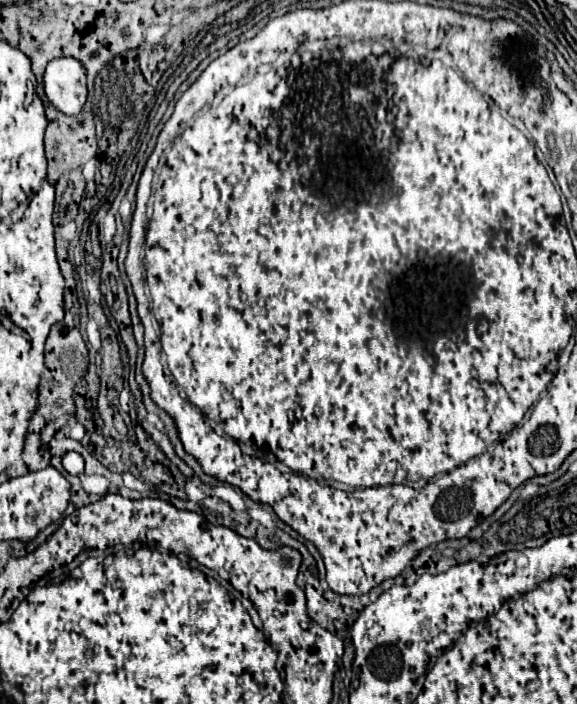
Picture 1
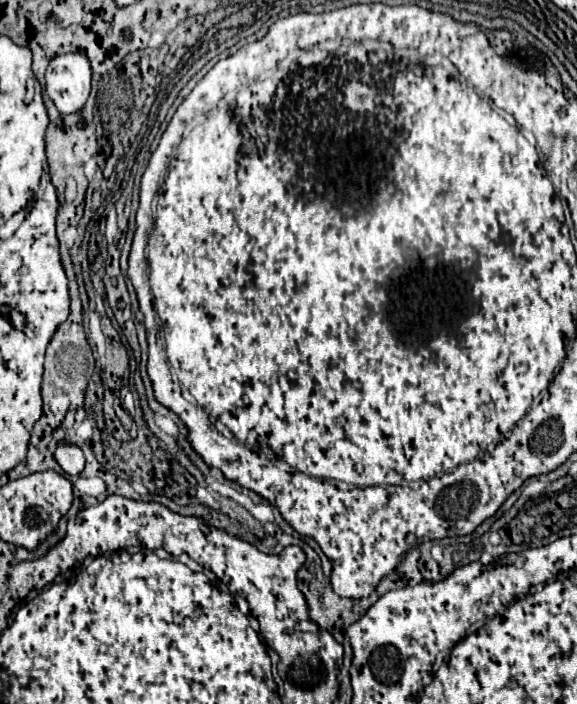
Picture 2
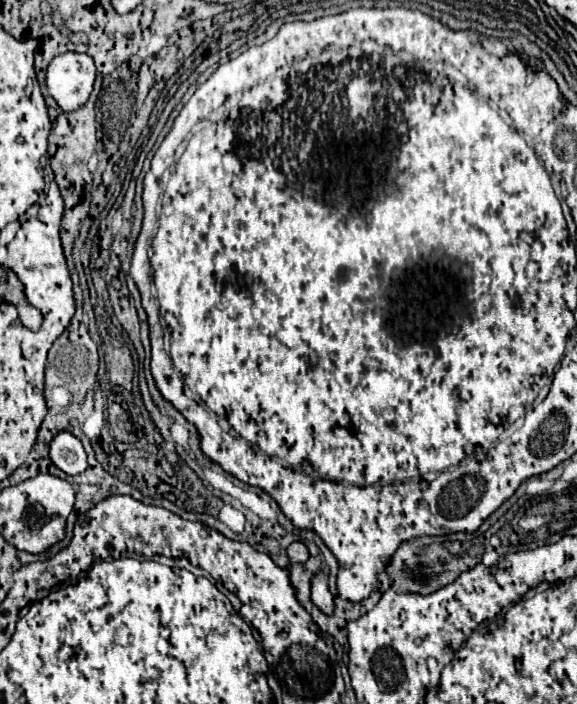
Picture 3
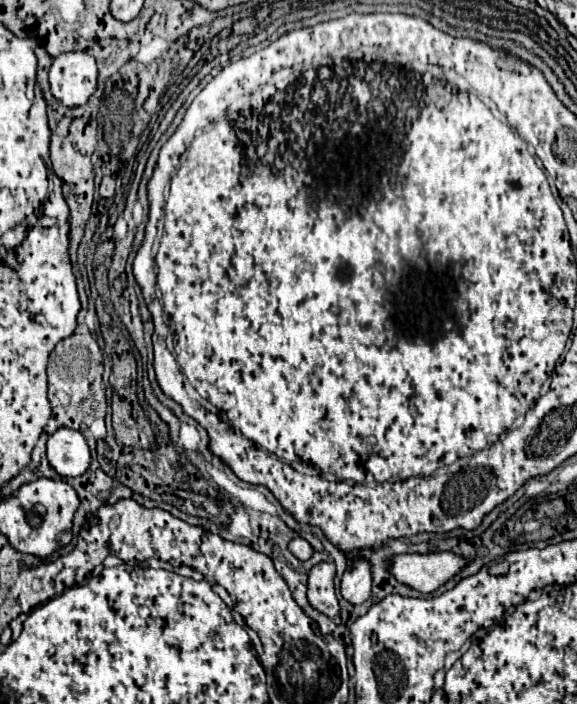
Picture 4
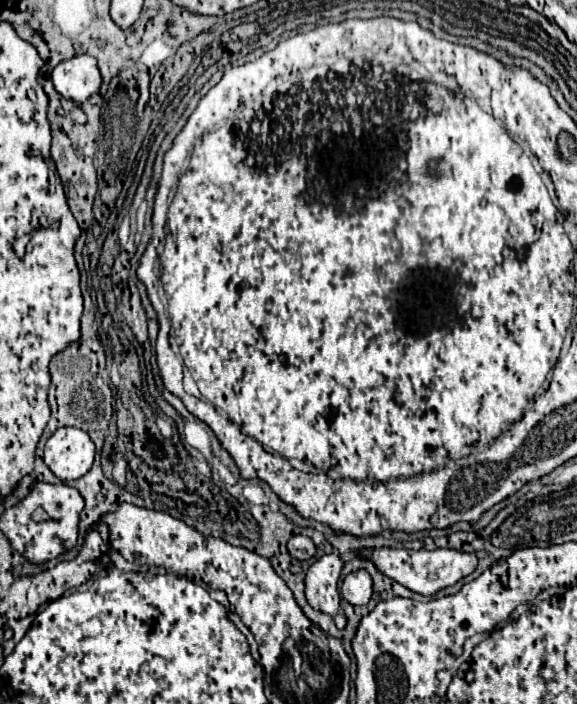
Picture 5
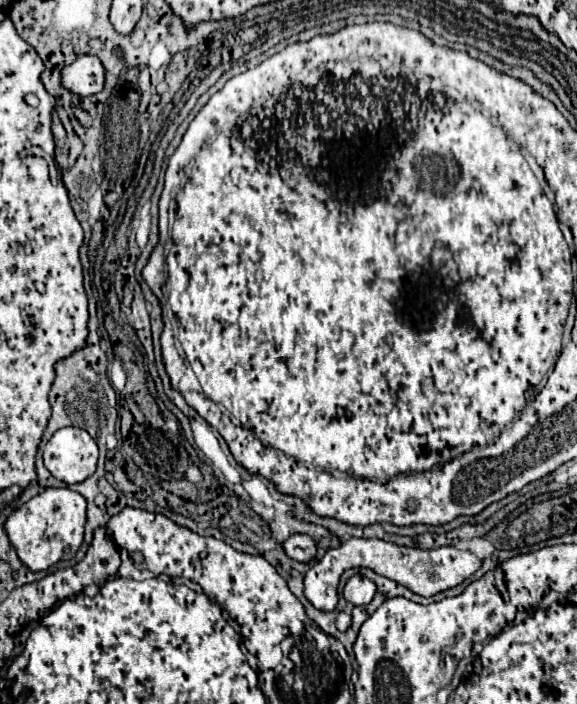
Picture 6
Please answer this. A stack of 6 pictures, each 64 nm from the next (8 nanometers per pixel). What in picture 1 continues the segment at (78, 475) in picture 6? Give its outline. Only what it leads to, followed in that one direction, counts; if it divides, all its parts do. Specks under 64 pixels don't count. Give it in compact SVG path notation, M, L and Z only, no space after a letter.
M66 452L62 456L62 466L68 474L72 476L78 476L84 472L84 458L78 454L78 452Z

